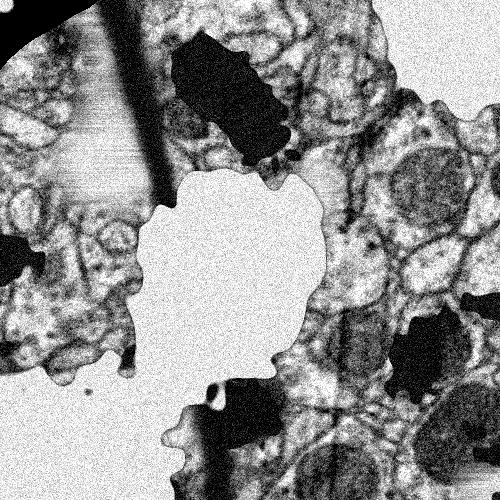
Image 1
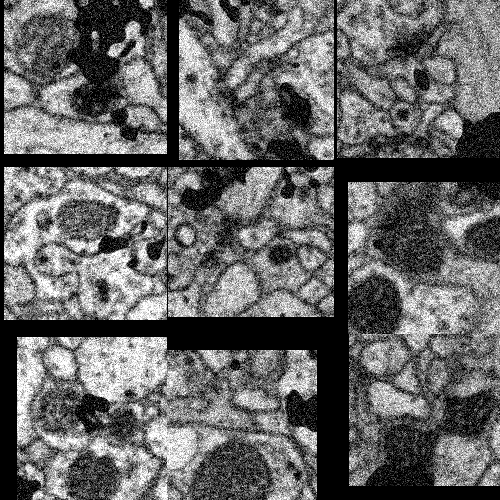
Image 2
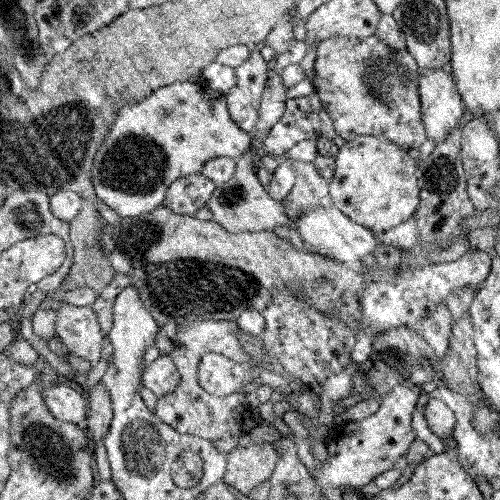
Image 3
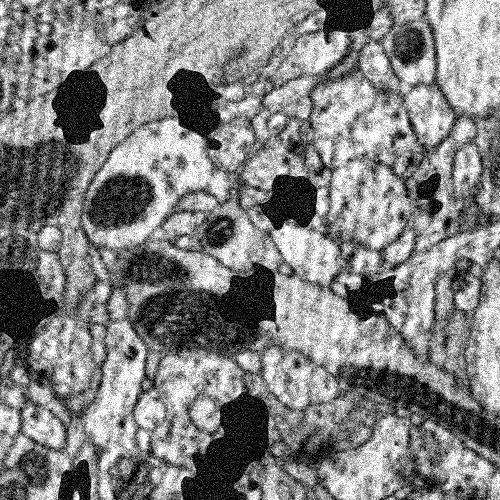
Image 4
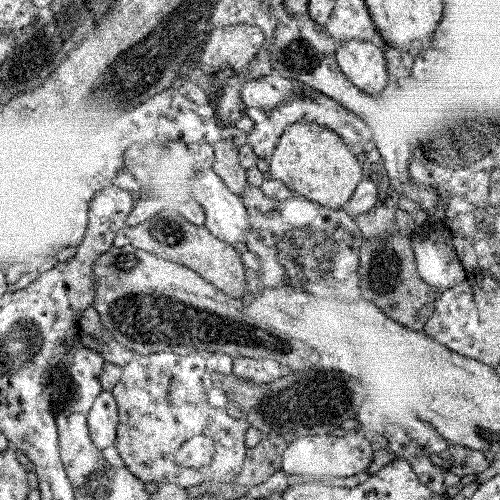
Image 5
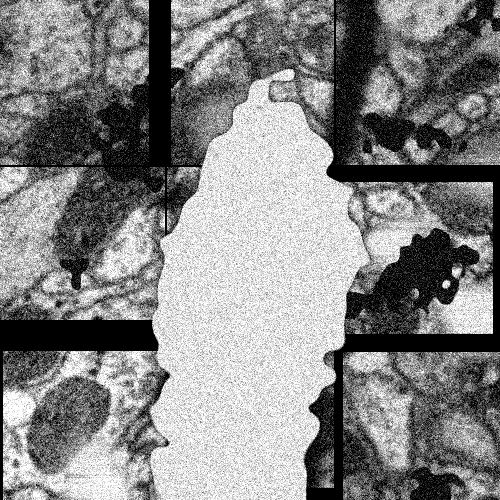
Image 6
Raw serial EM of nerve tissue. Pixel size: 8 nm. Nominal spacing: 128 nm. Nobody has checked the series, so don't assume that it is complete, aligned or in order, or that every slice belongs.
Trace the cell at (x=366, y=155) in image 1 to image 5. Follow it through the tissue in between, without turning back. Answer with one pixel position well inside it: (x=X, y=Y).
(x=313, y=107)

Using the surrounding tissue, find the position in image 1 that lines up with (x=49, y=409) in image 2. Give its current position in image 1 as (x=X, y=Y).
(x=352, y=351)

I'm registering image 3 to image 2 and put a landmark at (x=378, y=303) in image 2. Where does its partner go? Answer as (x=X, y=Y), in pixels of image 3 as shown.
(x=127, y=159)

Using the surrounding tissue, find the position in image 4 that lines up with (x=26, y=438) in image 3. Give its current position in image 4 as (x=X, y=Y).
(x=18, y=470)

